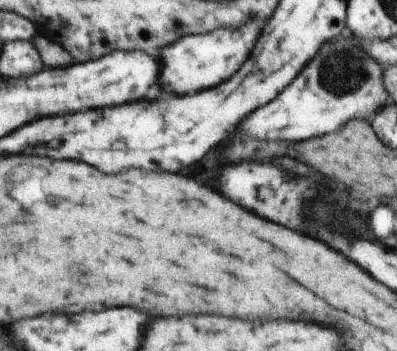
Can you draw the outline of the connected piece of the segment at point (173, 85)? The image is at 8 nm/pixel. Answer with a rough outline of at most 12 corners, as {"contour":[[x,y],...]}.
{"contour":[[259,27],[215,29],[163,47],[163,91],[193,95],[227,81]]}

